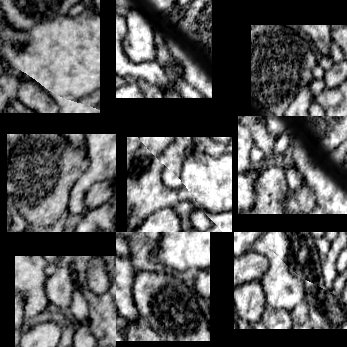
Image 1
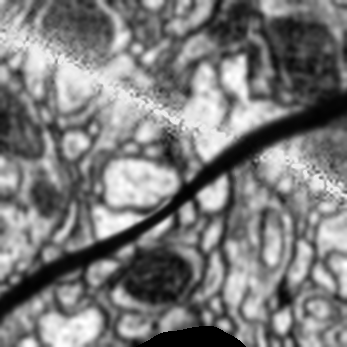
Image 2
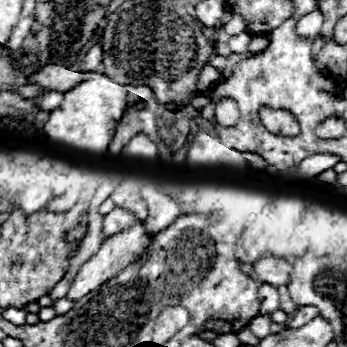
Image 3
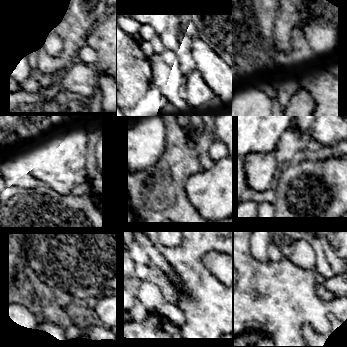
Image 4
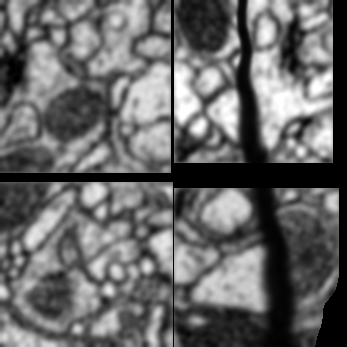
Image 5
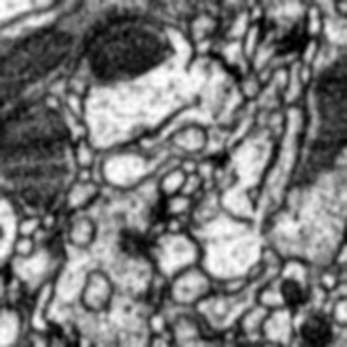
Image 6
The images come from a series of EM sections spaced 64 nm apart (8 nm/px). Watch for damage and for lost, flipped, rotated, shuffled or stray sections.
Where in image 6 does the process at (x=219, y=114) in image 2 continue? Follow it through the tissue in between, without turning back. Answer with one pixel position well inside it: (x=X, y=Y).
(x=214, y=90)

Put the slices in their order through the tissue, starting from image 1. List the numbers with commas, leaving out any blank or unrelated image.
1, 2, 5, 3, 4, 6

